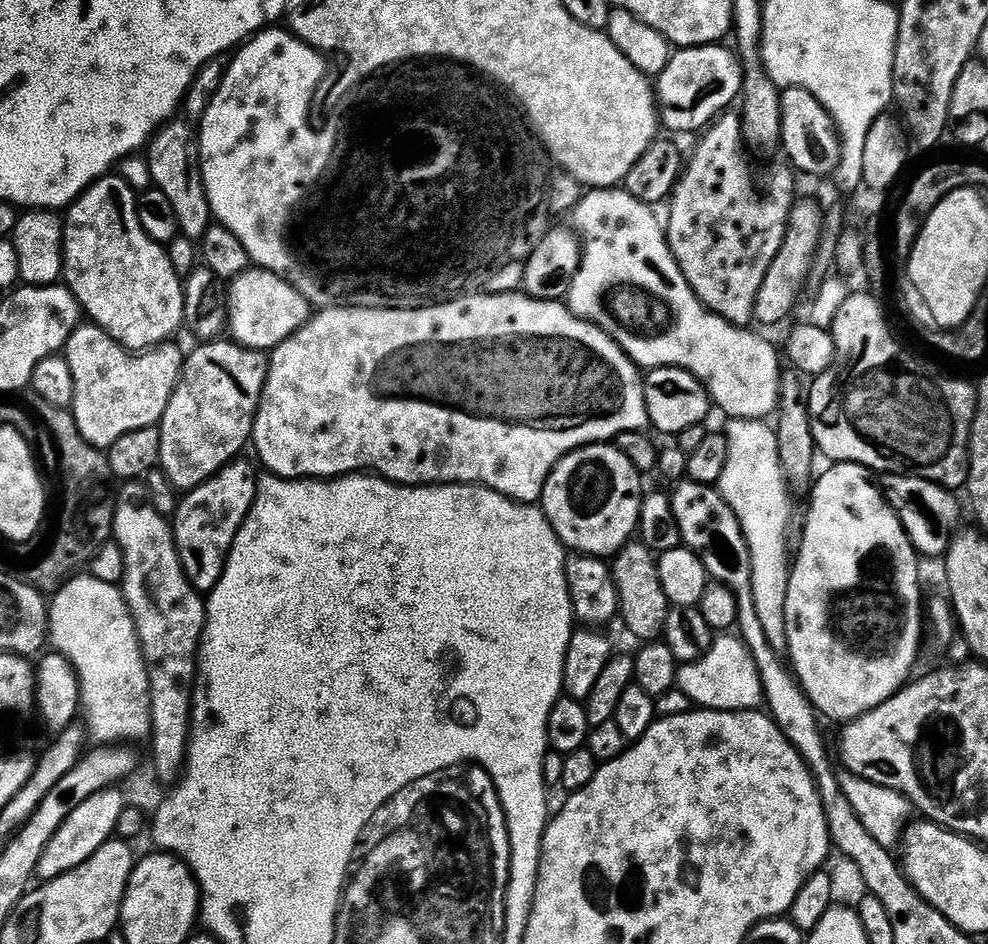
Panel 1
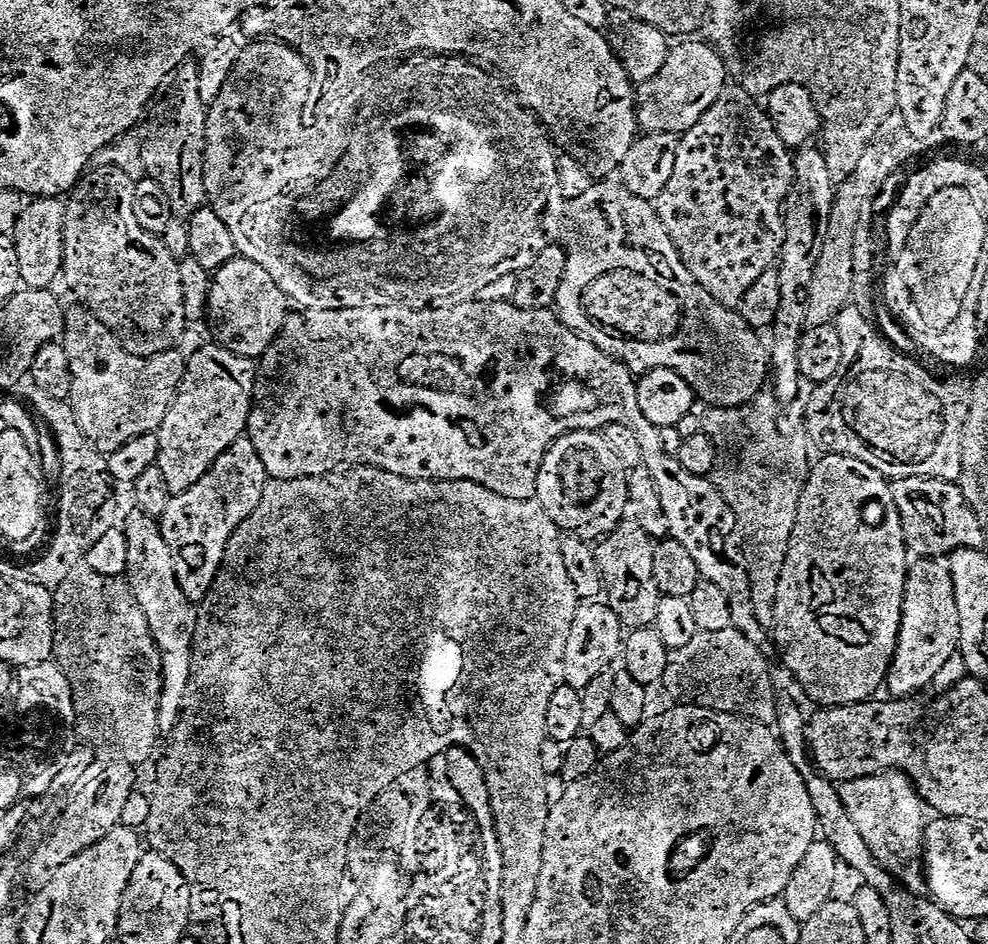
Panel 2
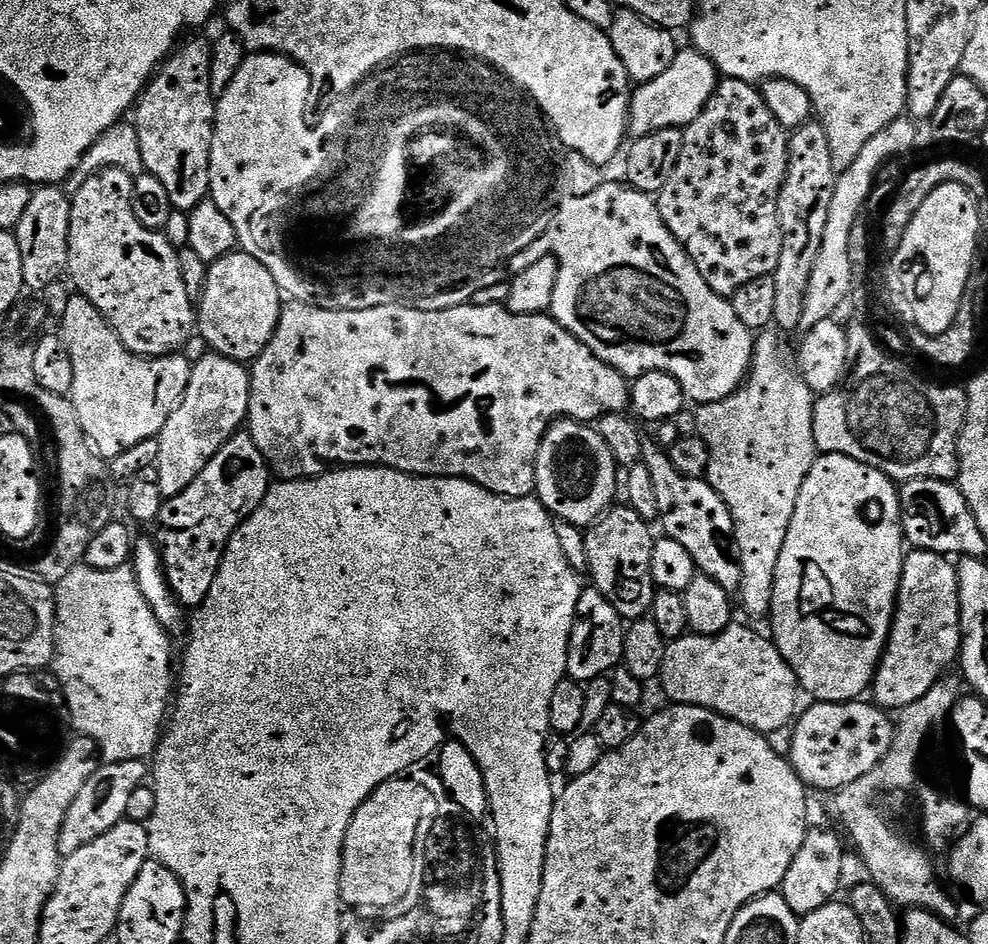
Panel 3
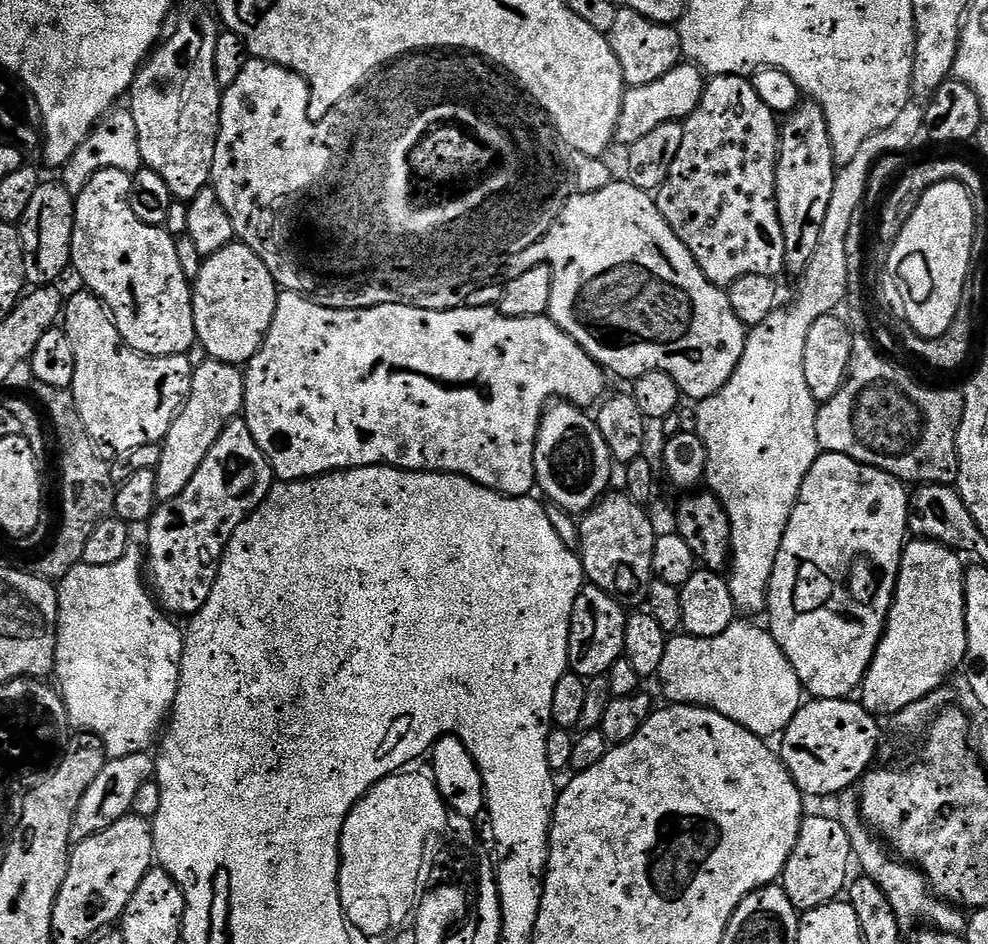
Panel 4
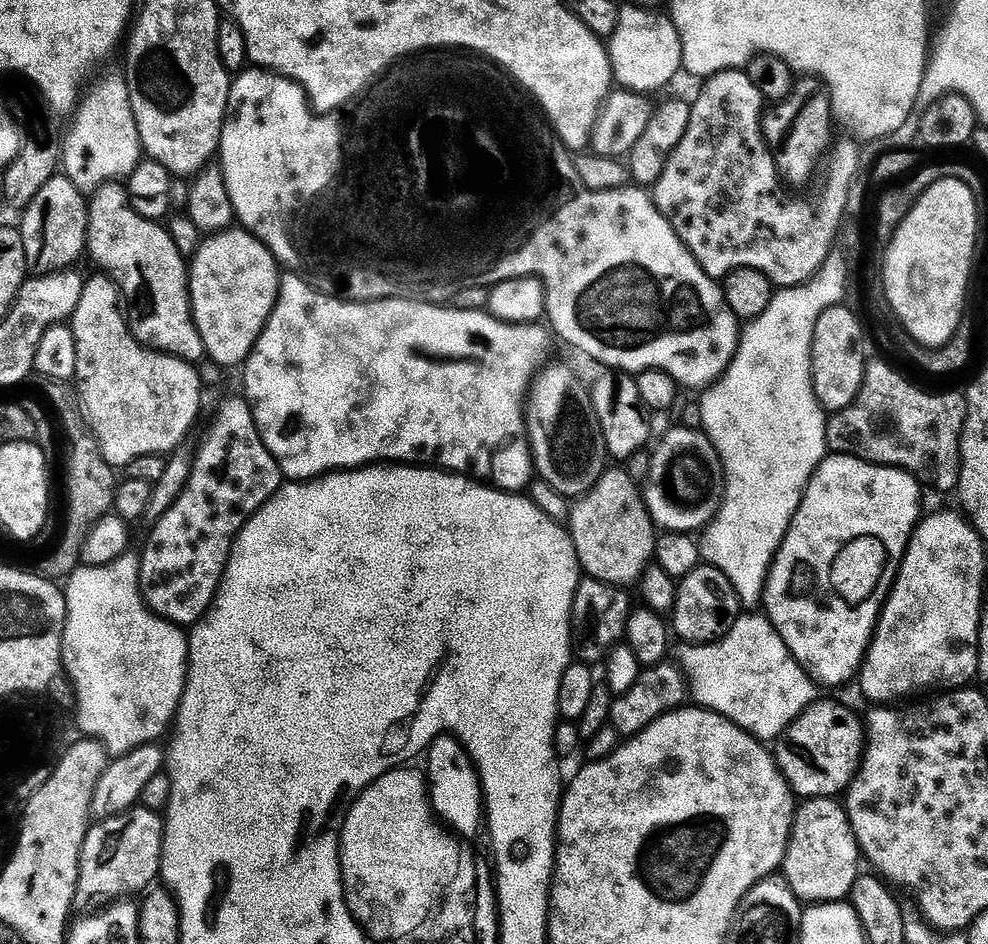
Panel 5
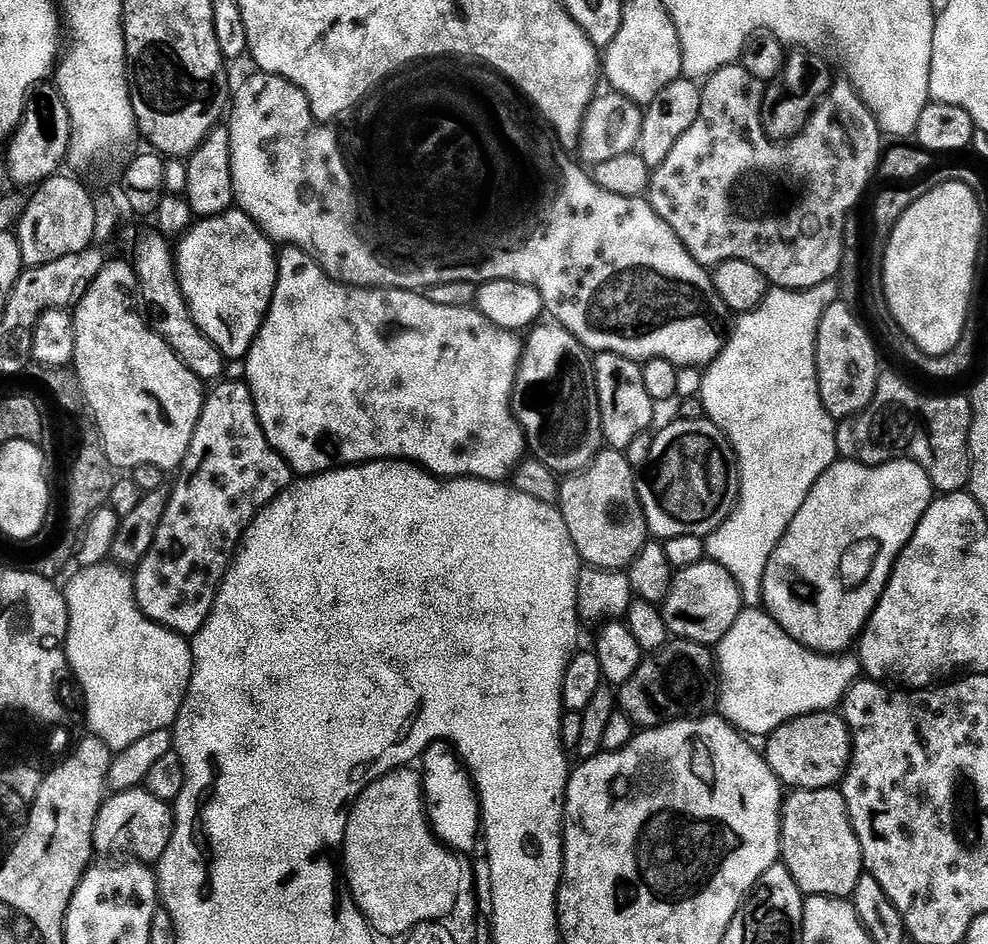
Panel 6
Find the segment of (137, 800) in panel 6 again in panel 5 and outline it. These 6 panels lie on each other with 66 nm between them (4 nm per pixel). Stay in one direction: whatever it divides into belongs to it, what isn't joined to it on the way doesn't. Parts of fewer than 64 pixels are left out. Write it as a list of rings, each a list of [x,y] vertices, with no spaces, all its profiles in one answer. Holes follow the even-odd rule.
[[[135,806],[128,809],[127,812],[123,812],[120,815],[112,816],[108,819],[101,819],[99,822],[93,823],[89,827],[86,838],[84,839],[84,845],[80,851],[80,887],[78,889],[79,895],[83,896],[112,896],[108,898],[118,898],[127,894],[128,892],[140,892],[151,889],[153,885],[157,883],[160,874],[160,859],[164,853],[164,822],[165,817],[159,812],[152,812],[148,808],[143,806]]]

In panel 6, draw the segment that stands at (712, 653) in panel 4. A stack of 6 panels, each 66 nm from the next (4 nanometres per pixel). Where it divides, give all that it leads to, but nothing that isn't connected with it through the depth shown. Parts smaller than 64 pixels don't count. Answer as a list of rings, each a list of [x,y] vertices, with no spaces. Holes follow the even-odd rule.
[[[745,607],[741,611],[734,626],[730,626],[720,643],[715,645],[714,664],[720,674],[719,715],[749,738],[767,738],[774,730],[799,716],[833,711],[862,672],[859,655],[812,652],[790,638],[790,634],[786,634],[763,607]]]

